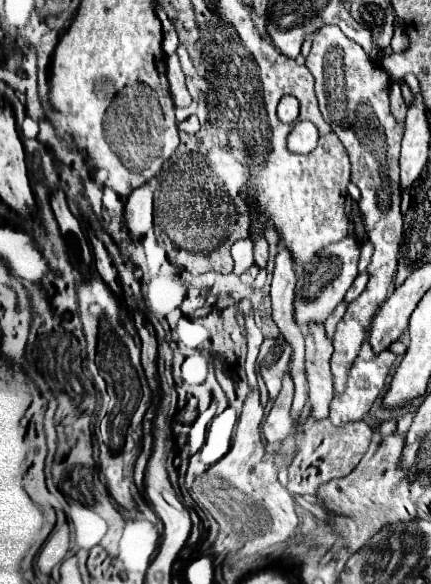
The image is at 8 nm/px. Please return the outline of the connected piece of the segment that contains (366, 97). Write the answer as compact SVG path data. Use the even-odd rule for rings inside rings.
M324 26L314 34L312 50L306 58L306 68L316 78L316 96L324 120L338 134L346 146L352 162L352 182L360 190L360 216L364 222L366 238L374 246L372 262L368 264L368 286L364 292L348 306L344 318L336 326L334 334L334 354L332 354L332 374L334 388L338 394L346 390L348 372L360 354L362 344L368 338L370 324L388 300L392 278L398 264L398 248L402 240L402 214L400 214L400 186L398 186L398 154L400 138L404 126L398 124L388 106L390 78L376 66L368 54L352 40L348 40L338 26Z

